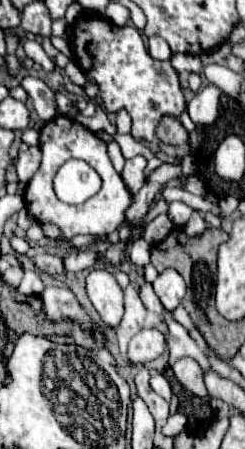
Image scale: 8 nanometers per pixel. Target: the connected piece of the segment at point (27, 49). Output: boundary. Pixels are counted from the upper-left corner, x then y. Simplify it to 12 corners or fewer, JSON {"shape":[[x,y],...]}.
{"shape":[[26,40],[22,47],[26,56],[51,72],[54,62],[40,43]]}

